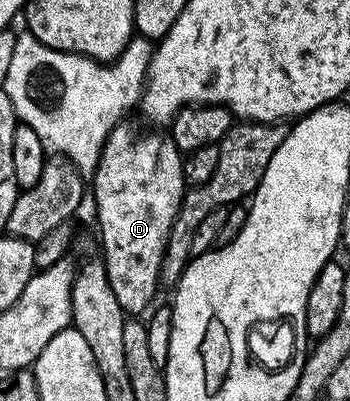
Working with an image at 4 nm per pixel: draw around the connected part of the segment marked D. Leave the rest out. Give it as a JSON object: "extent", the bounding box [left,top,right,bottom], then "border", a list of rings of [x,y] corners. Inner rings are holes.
{"extent":[91,122,187,314],"border":[[[122,122],[117,127],[111,130],[111,134],[107,138],[107,142],[103,146],[101,151],[101,160],[97,164],[97,170],[91,177],[91,200],[97,203],[97,224],[101,227],[101,252],[105,262],[105,269],[107,270],[107,282],[111,282],[111,291],[115,293],[115,298],[119,302],[119,306],[127,314],[145,314],[150,311],[153,299],[157,296],[157,288],[161,284],[161,263],[163,262],[163,254],[165,253],[165,247],[167,246],[167,238],[171,234],[171,226],[175,222],[175,214],[179,210],[181,205],[181,199],[185,197],[187,191],[187,185],[183,178],[183,166],[181,161],[183,159],[183,153],[178,150],[173,141],[172,135],[165,134],[160,136],[160,131],[149,130],[146,136],[137,136],[137,132],[133,128],[128,128],[128,123]]]}

